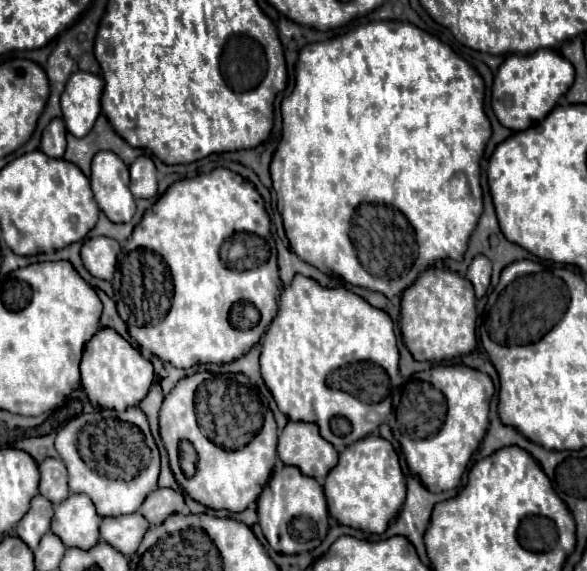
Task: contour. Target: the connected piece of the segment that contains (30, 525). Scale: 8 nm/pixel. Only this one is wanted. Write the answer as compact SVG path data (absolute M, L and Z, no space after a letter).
M36 495L30 501L28 513L16 525L16 537L20 537L34 551L38 547L42 535L50 529L52 513L54 513L54 507L50 505L50 501L46 501L42 495Z

